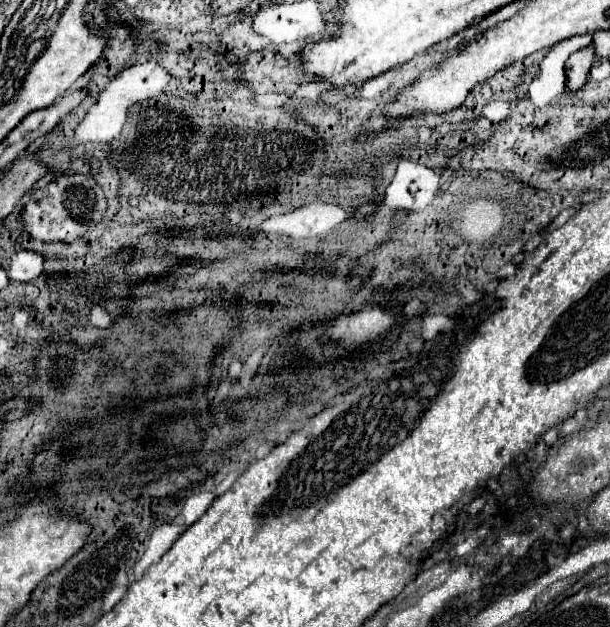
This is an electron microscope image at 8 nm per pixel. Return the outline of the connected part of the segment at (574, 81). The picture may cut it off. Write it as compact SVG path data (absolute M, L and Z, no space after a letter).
M585 47L581 51L575 51L567 59L567 89L569 91L579 91L587 83L587 75L593 63L593 47Z

